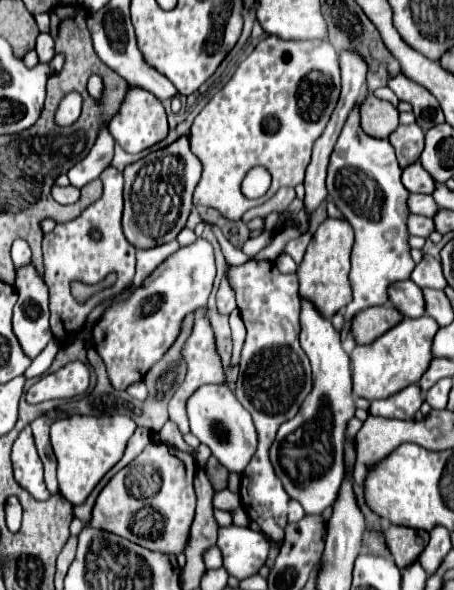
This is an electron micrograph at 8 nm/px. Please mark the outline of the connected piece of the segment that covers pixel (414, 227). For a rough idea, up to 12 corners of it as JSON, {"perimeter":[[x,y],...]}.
{"perimeter":[[409,216],[407,232],[427,238],[433,232],[433,220]]}

